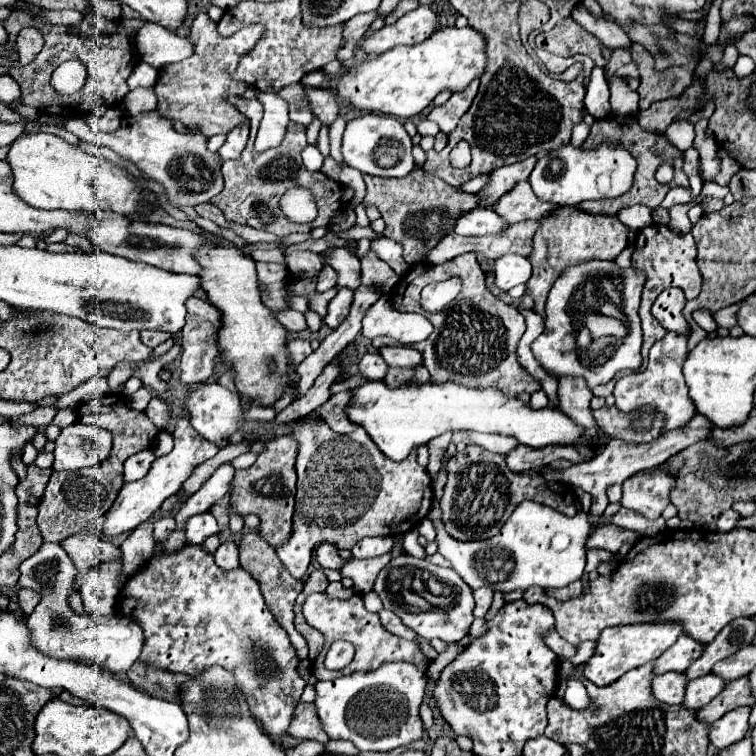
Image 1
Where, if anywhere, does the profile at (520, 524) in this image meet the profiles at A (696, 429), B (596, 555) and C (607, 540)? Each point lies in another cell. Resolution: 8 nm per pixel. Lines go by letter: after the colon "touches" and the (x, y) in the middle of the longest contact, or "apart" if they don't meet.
A: touches (588, 493)
B: touches (585, 560)
C: touches (587, 538)

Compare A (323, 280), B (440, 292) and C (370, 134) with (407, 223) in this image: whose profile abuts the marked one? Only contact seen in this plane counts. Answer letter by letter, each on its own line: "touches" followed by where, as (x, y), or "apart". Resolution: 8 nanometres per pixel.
A: apart
B: apart
C: touches (389, 177)

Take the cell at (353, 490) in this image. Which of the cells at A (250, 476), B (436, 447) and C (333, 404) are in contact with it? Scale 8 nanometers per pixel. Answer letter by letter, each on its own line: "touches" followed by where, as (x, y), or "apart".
A: touches (295, 489)
B: touches (430, 478)
C: touches (328, 425)

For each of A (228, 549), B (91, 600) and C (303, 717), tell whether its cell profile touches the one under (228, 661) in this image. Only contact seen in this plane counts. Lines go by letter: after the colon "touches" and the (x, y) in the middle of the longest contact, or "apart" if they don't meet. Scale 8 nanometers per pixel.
A: touches (222, 569)
B: touches (116, 601)
C: touches (290, 718)

